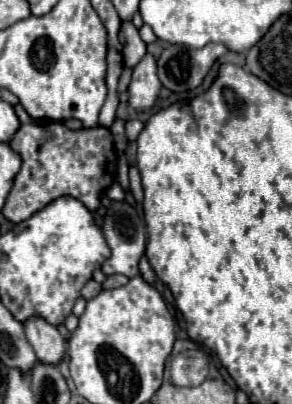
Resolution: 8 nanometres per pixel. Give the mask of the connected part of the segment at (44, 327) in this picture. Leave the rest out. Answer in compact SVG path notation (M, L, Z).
M41 316L27 318L23 326L25 336L37 354L37 360L57 366L65 354L65 340L59 330L53 324L45 322Z

